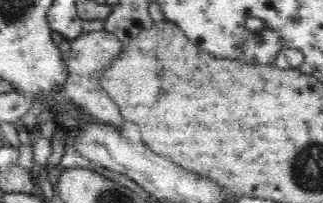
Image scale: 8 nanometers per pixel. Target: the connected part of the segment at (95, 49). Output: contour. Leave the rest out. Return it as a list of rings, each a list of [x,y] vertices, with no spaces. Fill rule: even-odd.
[[[105,30],[82,33],[71,41],[69,57],[66,59],[67,79],[65,79],[63,91],[58,93],[59,101],[62,101],[62,103],[63,101],[75,103],[81,106],[84,111],[87,111],[90,116],[122,130],[125,119],[123,119],[121,111],[117,109],[117,105],[113,103],[113,99],[101,87],[101,75],[103,70],[112,65],[123,48],[120,39]]]

